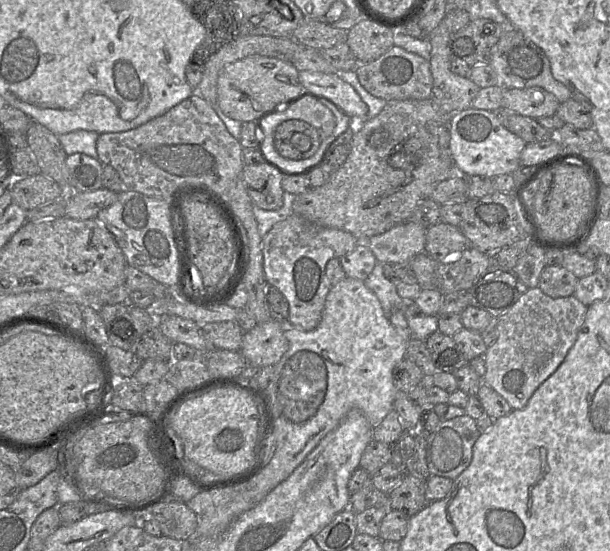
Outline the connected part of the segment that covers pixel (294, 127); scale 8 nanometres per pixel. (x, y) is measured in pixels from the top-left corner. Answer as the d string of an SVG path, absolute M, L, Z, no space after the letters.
M291 119L279 124L274 132L276 151L289 160L302 160L313 156L321 144L318 131L302 120Z

